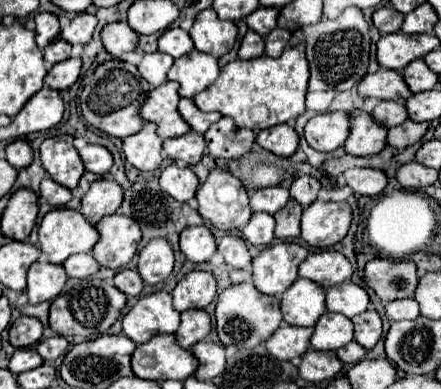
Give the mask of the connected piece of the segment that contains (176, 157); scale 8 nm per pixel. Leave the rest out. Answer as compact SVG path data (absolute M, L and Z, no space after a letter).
M185 133L175 139L165 139L163 149L173 161L183 161L187 165L195 165L203 157L205 139L203 139L203 135L197 135L197 133Z

